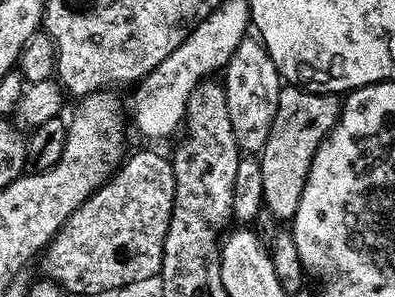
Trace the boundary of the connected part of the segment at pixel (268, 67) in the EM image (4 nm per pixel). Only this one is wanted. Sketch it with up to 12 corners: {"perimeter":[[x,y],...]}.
{"perimeter":[[243,38],[221,77],[240,150],[262,153],[281,88],[262,41]]}

